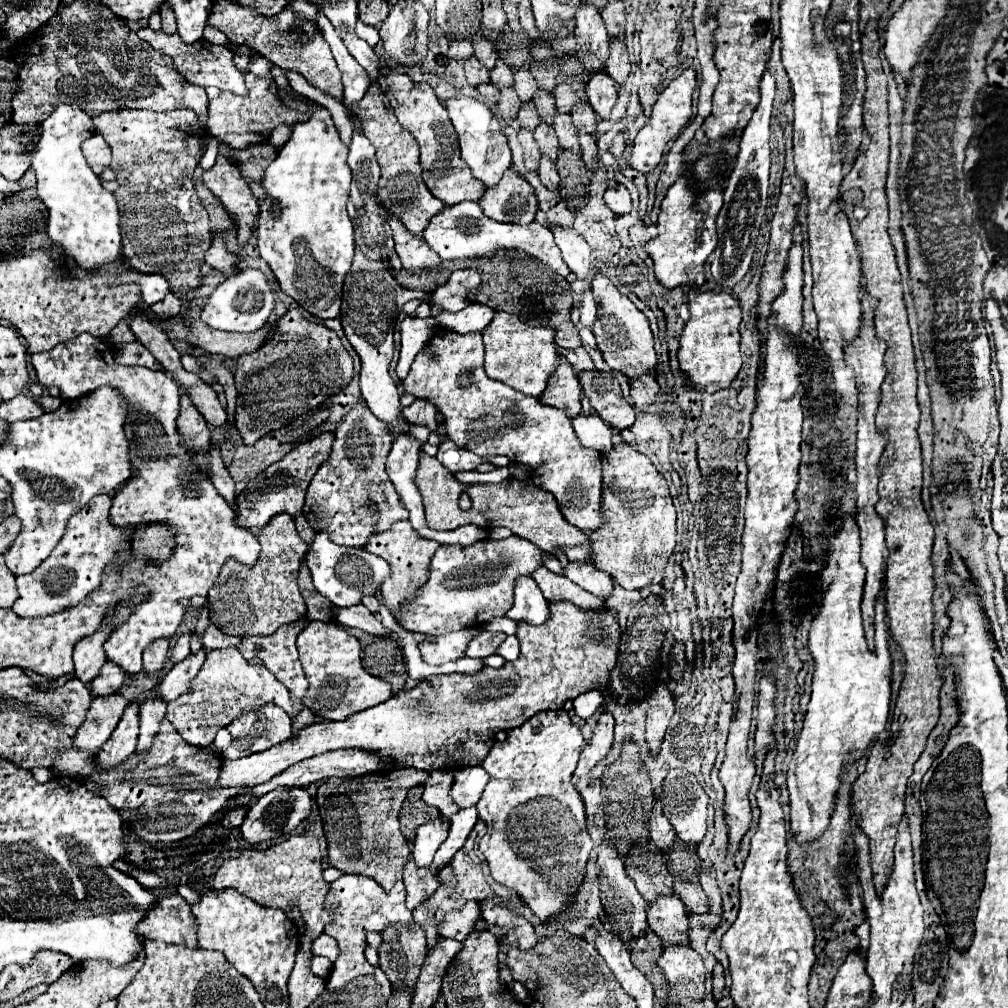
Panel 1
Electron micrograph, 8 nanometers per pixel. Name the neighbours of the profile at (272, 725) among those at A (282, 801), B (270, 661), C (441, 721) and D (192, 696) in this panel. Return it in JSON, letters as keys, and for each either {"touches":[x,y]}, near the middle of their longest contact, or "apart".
{"A":"apart","B":"apart","C":{"touches":[258,751]},"D":{"touches":[261,707]}}

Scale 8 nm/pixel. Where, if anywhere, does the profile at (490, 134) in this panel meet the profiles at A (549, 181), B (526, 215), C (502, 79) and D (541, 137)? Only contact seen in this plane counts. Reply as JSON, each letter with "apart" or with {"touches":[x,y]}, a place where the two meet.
{"A":"apart","B":{"touches":[498,181]},"C":"apart","D":"apart"}

